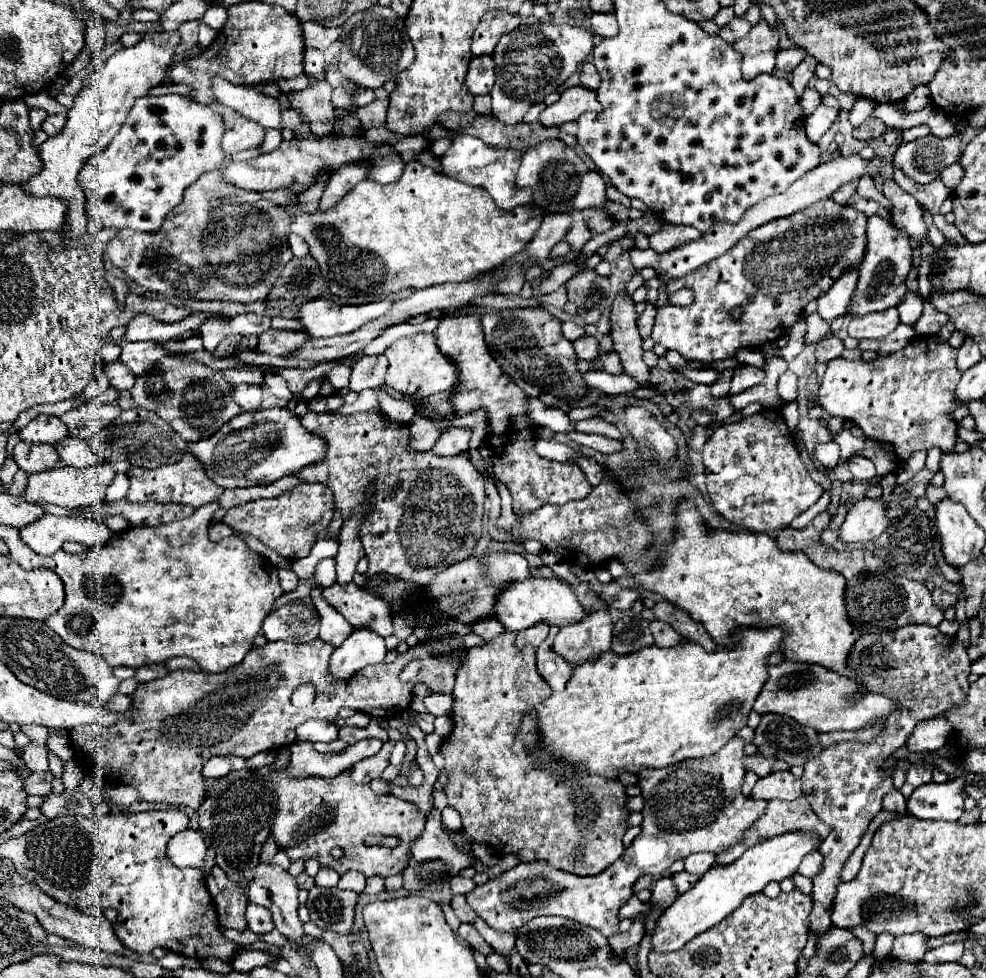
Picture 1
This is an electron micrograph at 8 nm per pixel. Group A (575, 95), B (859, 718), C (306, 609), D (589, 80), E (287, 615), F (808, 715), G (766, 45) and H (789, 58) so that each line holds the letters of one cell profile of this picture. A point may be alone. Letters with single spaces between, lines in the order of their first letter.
A
B F
C E
D
G
H

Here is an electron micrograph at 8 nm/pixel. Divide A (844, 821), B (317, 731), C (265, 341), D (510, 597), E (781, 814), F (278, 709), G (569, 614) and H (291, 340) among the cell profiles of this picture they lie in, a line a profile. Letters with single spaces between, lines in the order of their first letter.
A
B
C H
D G
E
F

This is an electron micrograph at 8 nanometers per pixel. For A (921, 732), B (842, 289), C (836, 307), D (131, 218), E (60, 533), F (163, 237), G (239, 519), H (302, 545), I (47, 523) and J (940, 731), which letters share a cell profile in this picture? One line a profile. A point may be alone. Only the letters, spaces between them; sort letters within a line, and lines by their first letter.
A J
B C
D
E I
F
G H

